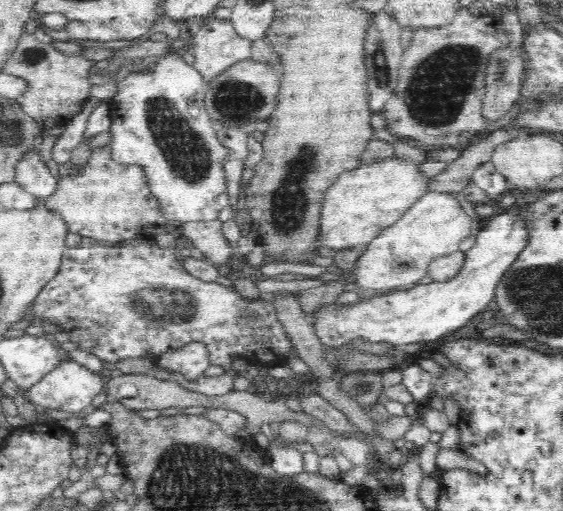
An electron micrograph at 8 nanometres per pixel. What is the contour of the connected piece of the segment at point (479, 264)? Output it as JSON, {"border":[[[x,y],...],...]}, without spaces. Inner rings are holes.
{"border":[[[521,208],[498,210],[482,229],[475,232],[476,242],[466,251],[465,263],[458,275],[450,281],[435,281],[430,284],[416,284],[399,288],[395,292],[383,291],[369,300],[362,300],[351,306],[336,303],[320,307],[311,320],[316,335],[324,347],[340,347],[354,340],[374,343],[386,342],[392,348],[408,343],[439,340],[464,327],[483,312],[495,297],[495,289],[508,267],[516,261],[522,249],[528,245],[530,230],[520,213]]]}

